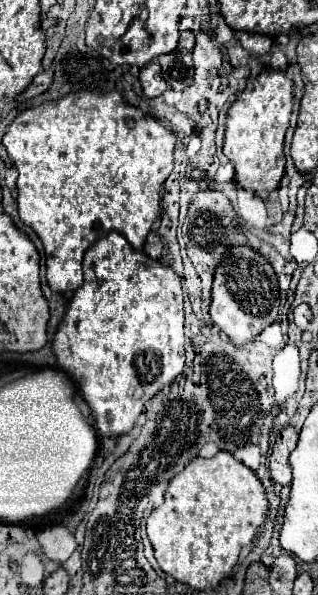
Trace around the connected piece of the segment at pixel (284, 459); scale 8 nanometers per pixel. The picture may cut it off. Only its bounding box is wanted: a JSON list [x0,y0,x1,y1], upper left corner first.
[269,429,297,485]

